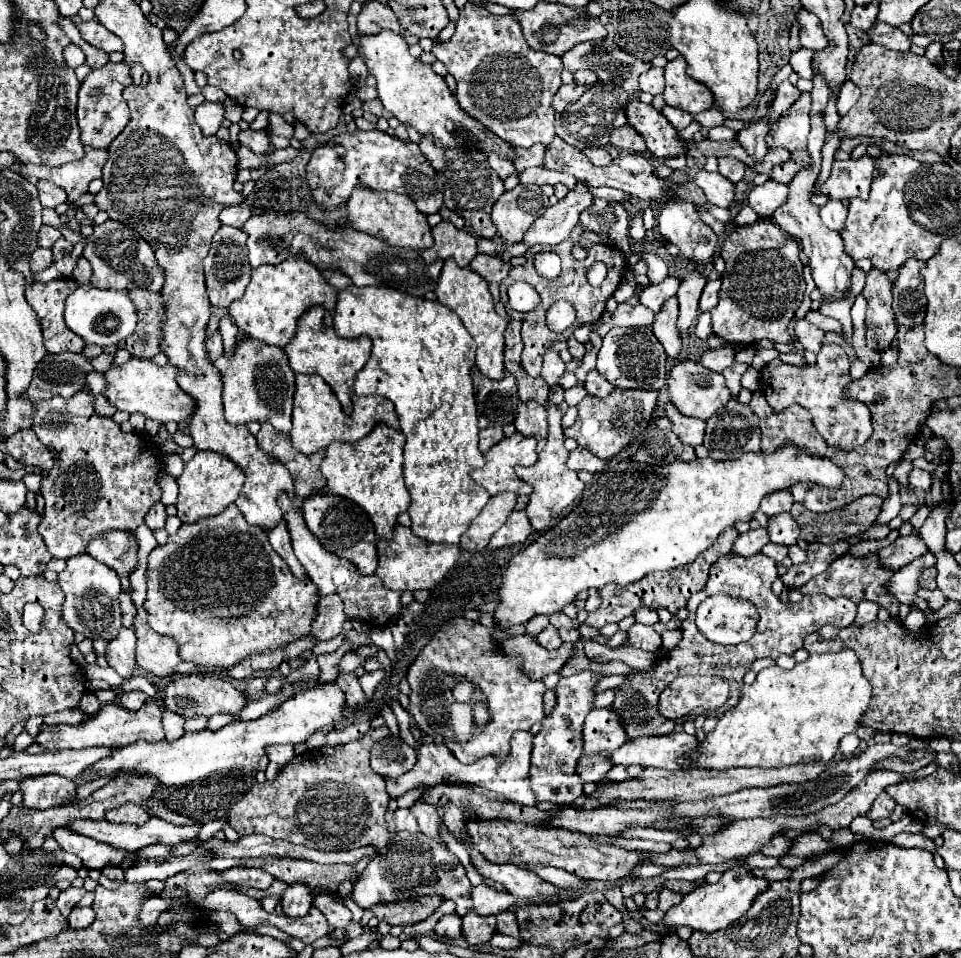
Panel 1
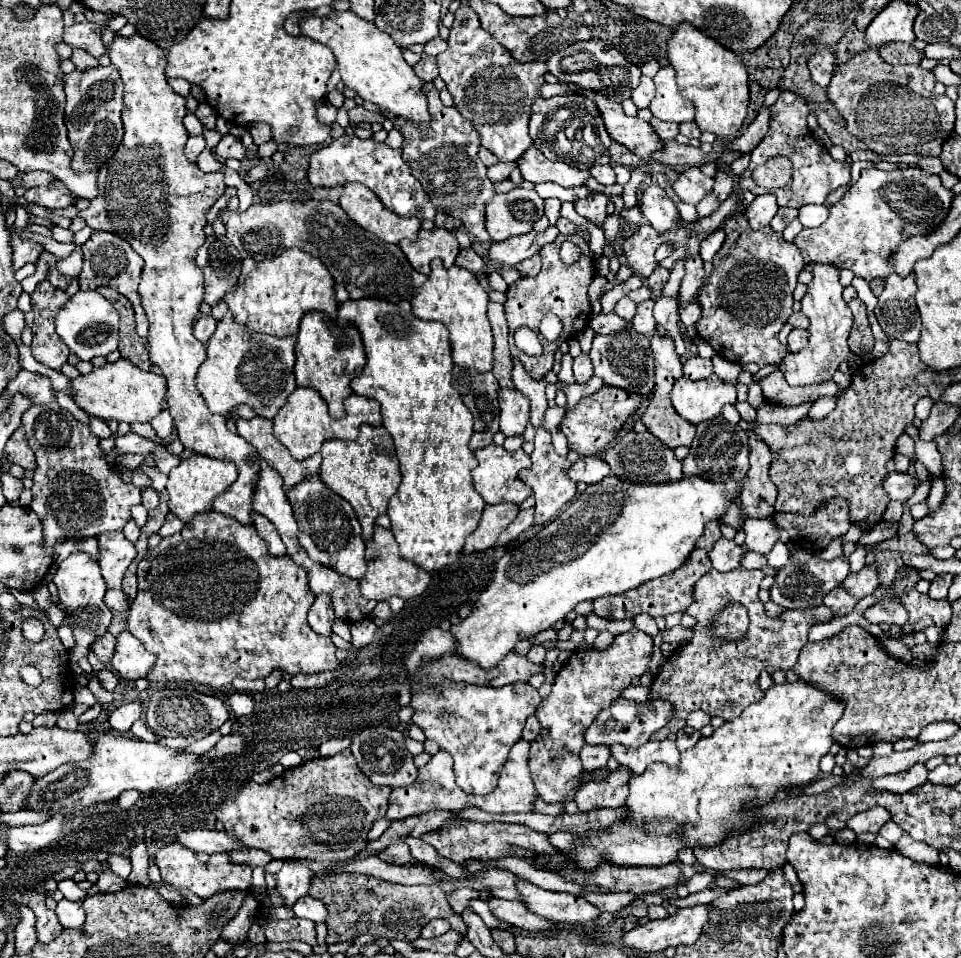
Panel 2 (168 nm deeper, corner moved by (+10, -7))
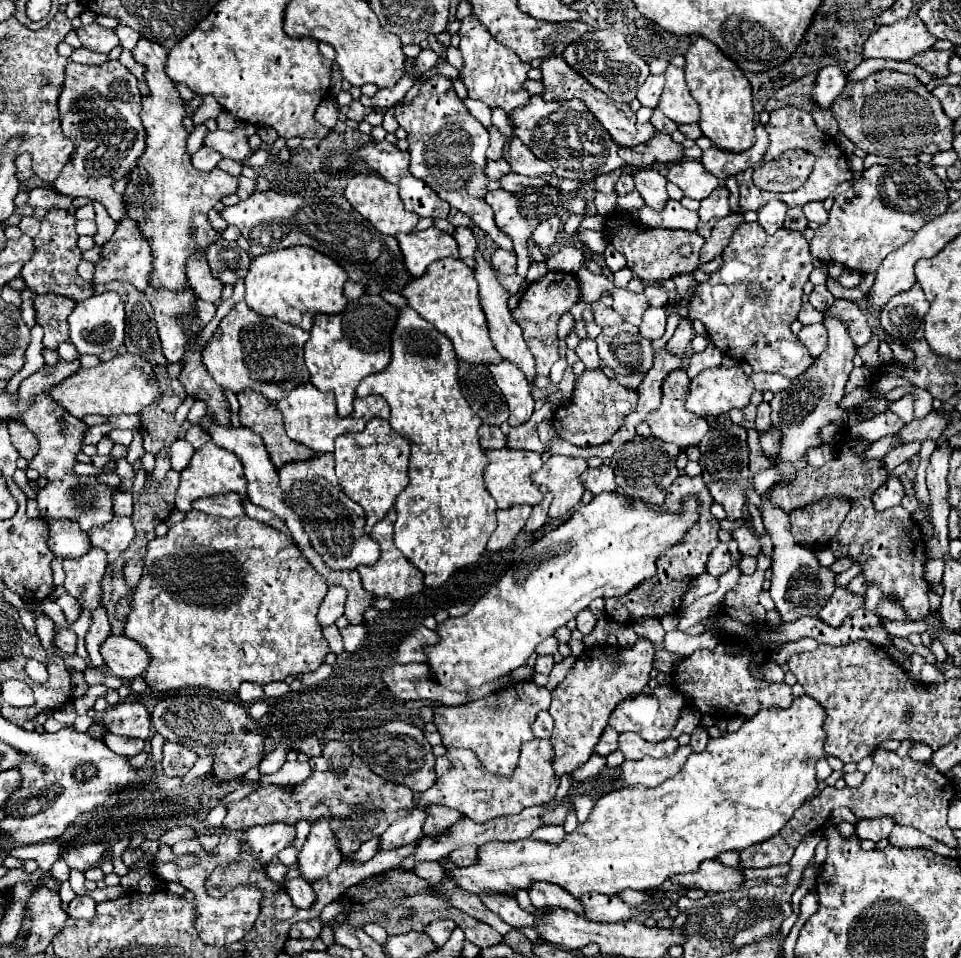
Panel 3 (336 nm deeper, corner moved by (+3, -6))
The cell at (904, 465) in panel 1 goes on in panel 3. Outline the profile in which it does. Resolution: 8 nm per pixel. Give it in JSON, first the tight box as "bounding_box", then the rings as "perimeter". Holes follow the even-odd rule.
{"bounding_box":[884,443,920,471],"perimeter":[[[904,443],[896,449],[892,449],[886,457],[884,457],[884,467],[886,471],[894,471],[900,463],[908,461],[912,455],[916,455],[920,451],[920,443]]]}

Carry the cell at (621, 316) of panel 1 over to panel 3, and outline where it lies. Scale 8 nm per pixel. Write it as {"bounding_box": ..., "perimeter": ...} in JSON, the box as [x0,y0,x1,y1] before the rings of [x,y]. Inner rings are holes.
{"bounding_box":[590,301,622,327],"perimeter":[[[598,301],[598,303],[592,303],[590,309],[592,309],[592,315],[594,315],[594,321],[596,321],[600,327],[622,323],[622,317],[620,317],[612,307],[602,305],[600,301]]]}

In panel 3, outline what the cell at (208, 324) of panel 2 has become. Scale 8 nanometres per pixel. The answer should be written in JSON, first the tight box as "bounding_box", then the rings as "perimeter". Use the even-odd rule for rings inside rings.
{"bounding_box":[198,301,216,323],"perimeter":[[[198,301],[198,317],[200,317],[204,323],[210,323],[210,319],[214,317],[214,313],[216,313],[216,305],[214,305],[214,303]]]}

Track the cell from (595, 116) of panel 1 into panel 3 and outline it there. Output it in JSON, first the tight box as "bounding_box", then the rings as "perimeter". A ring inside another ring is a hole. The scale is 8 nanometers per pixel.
{"bounding_box":[486,95,624,183],"perimeter":[[[534,95],[528,105],[518,107],[512,111],[512,135],[504,135],[498,131],[498,127],[490,125],[490,147],[486,151],[486,157],[491,160],[500,159],[504,143],[510,143],[512,137],[518,137],[526,147],[532,149],[532,153],[540,159],[544,159],[558,177],[576,179],[582,183],[594,181],[600,173],[610,173],[614,169],[624,167],[624,161],[618,155],[618,145],[612,141],[608,131],[592,117],[592,113],[586,109],[582,101],[544,101],[540,95]]]}

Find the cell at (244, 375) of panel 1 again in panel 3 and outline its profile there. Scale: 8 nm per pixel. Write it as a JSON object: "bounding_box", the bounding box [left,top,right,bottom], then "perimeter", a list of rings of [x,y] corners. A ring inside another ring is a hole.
{"bounding_box":[202,301,310,401],"perimeter":[[[240,301],[220,321],[214,337],[202,349],[202,363],[214,381],[224,389],[234,393],[254,389],[272,401],[280,401],[294,387],[310,381],[308,367],[304,365],[304,345],[308,339],[308,331],[278,319],[256,315],[256,311]]]}

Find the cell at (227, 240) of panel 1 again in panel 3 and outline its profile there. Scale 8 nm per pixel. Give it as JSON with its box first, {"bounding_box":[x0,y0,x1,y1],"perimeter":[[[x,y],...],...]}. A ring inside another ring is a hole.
{"bounding_box":[206,239,248,285],"perimeter":[[[218,239],[206,249],[208,263],[212,267],[212,273],[222,281],[234,285],[238,279],[246,277],[248,273],[248,253],[238,247],[236,241]]]}

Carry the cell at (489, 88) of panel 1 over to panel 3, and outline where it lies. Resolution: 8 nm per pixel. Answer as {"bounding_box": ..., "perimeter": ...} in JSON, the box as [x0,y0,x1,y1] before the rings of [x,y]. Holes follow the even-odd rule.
{"bounding_box":[460,15,530,113],"perimeter":[[[472,15],[460,19],[460,51],[464,57],[464,69],[460,71],[462,83],[468,89],[470,99],[484,101],[490,107],[502,107],[506,113],[512,109],[526,105],[530,101],[528,91],[522,87],[522,83],[528,79],[526,73],[530,71],[530,63],[520,61],[508,47],[498,43],[490,37],[488,29]]]}

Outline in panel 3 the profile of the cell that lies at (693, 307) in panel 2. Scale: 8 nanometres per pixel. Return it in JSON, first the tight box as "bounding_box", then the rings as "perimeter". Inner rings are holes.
{"bounding_box":[667,317,692,357],"perimeter":[[[688,317],[680,319],[678,327],[674,331],[673,336],[667,343],[667,350],[674,357],[684,357],[686,349],[692,340],[692,323]]]}

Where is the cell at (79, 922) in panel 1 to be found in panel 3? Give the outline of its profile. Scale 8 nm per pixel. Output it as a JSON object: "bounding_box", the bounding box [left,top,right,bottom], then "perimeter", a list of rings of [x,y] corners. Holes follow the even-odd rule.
{"bounding_box":[68,895,96,919],"perimeter":[[[88,895],[84,897],[76,897],[70,905],[68,905],[68,915],[74,919],[92,919],[94,917],[94,907],[96,901]]]}

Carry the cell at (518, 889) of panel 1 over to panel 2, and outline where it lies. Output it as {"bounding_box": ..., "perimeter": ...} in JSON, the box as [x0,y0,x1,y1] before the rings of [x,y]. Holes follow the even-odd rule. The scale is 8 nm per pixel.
{"bounding_box":[517,878,601,924],"perimeter":[[[517,878],[517,892],[519,892],[519,900],[527,904],[527,908],[533,914],[547,918],[551,922],[587,924],[601,914],[595,906],[591,906],[581,896],[543,890],[525,878]]]}

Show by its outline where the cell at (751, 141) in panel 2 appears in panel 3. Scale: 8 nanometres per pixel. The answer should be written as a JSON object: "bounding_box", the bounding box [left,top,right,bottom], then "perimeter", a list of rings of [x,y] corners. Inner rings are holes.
{"bounding_box":[700,125,768,179],"perimeter":[[[758,125],[756,127],[756,143],[750,151],[728,153],[718,147],[710,147],[702,153],[700,163],[704,165],[704,169],[710,175],[714,175],[718,179],[728,179],[732,175],[738,175],[738,173],[758,165],[766,153],[766,147],[768,147],[768,133],[764,131],[762,125]]]}

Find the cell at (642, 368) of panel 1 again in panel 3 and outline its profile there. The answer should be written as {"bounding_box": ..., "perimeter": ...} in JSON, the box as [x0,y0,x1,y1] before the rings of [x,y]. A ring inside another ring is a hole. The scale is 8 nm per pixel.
{"bounding_box":[596,323,652,375],"perimeter":[[[620,323],[614,327],[604,327],[596,343],[602,363],[620,375],[640,371],[646,373],[652,367],[652,343],[644,339],[634,325]]]}

